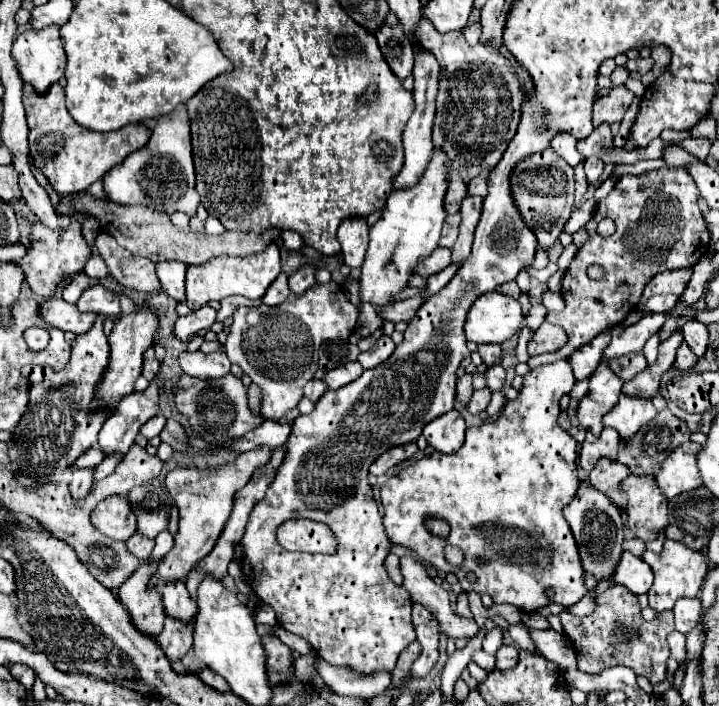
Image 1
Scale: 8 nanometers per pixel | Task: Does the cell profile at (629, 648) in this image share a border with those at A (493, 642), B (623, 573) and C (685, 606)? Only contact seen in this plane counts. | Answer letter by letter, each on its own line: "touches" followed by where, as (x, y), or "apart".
A: apart
B: touches (626, 588)
C: touches (673, 619)

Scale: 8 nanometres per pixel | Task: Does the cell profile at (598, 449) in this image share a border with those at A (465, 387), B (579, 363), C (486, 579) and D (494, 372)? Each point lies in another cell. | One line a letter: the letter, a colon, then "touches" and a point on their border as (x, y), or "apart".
A: apart
B: apart
C: touches (576, 457)
D: apart

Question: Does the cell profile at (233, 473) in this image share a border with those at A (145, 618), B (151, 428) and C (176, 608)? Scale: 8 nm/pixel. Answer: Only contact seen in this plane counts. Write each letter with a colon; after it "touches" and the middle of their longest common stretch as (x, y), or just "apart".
A: touches (150, 578)
B: apart
C: touches (171, 583)

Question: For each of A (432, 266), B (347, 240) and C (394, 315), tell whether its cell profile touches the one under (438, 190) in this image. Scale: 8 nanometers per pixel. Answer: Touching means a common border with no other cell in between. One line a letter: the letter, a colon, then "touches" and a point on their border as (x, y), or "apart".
A: touches (425, 259)
B: touches (367, 247)
C: touches (377, 311)

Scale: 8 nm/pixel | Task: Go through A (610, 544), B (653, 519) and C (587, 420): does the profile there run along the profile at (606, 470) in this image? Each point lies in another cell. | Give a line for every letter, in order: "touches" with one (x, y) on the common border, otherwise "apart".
A: touches (605, 496)
B: touches (622, 491)
C: apart

